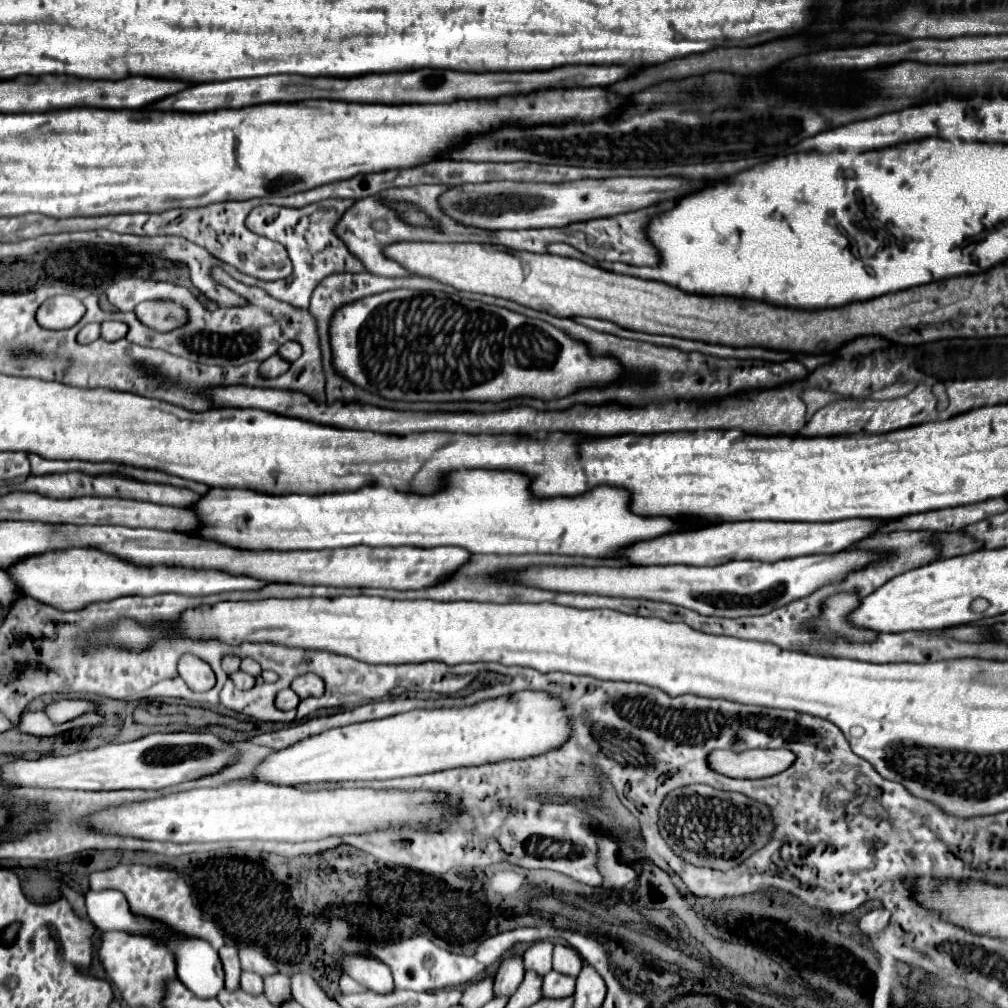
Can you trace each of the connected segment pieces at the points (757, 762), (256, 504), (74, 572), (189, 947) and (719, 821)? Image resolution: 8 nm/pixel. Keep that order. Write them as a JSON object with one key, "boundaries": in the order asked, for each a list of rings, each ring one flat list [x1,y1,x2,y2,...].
{"boundaries":[[[750,749,742,753,734,751,712,751,710,763,714,771,738,779,760,779,772,777,788,769,794,755,786,749]],[[460,471,460,475,452,475,452,487,444,491,444,495,430,495,428,499,420,499,418,495,396,495,396,491,384,491,384,487,366,487,364,491,348,491,348,495,264,495,248,489,210,489,206,497,202,497,194,505,196,513,200,515,202,529,198,535,204,539,216,539,218,543,228,543,230,547,244,547,244,549,338,549,338,547,354,547,354,545,368,545,368,547,398,547,398,545,414,545,414,547,440,547,440,545,456,545,470,553,560,553,560,555,584,555,584,557,612,557,620,547,630,545,632,541,644,541,658,533,668,533,682,529,680,523,666,519,666,517,640,517,634,515,628,507,628,491,616,487,598,487,592,489,576,499,556,497,556,499,532,499,528,495,528,477,516,475,516,471]],[[68,547,60,551,46,551,42,555,24,557,6,567,10,581,20,587,22,593,40,599,42,603,60,609,80,609,94,601,110,601,122,595,158,595,158,593,180,593,180,595,212,595,224,591,260,591,268,581,232,575,216,569,192,569,182,565,134,565,124,563,116,555,98,551,94,547]],[[172,935,168,941,172,941,176,953,178,979,198,997,216,997,224,987,224,971,216,949,202,939]],[[688,785,672,791,660,807,660,833,674,847,676,855,696,865,732,869,740,865,752,851,768,843,772,833,772,815,768,807,740,793,718,791,708,785]]]}

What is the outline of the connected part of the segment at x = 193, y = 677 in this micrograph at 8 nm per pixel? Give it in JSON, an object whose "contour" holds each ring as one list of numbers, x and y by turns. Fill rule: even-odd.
{"contour":[[190,653,180,657,178,673,192,691,208,691,216,683,212,667,206,661,202,661,202,659,198,659,196,655,190,655]]}

